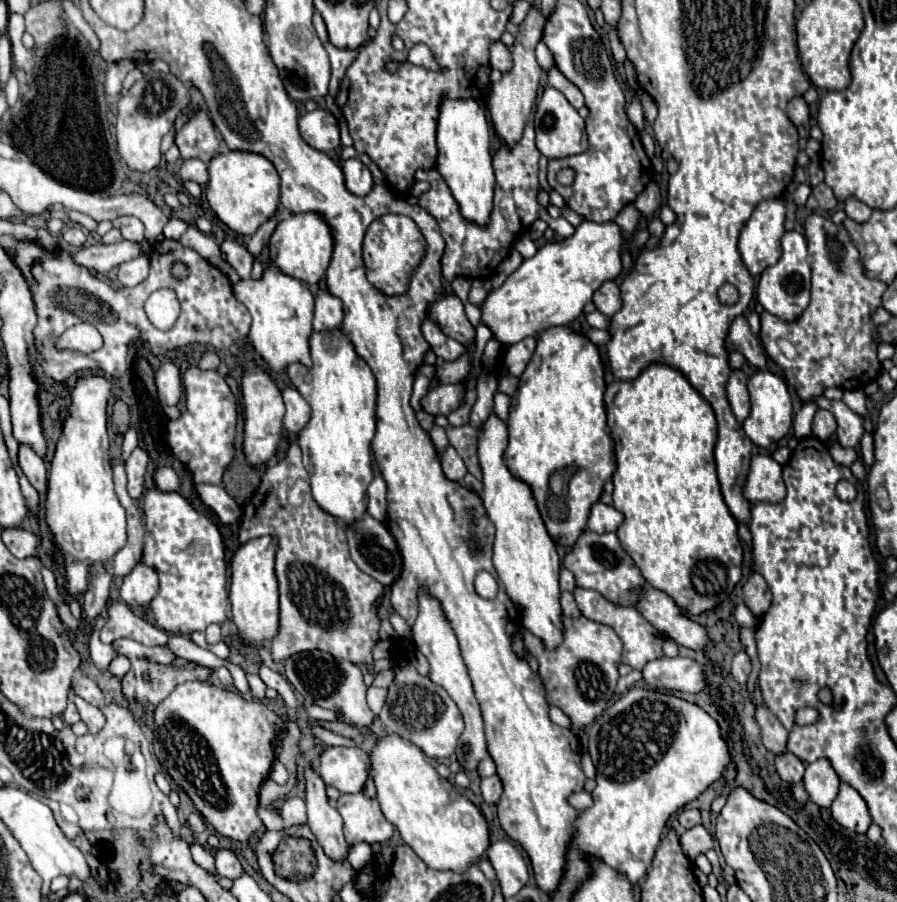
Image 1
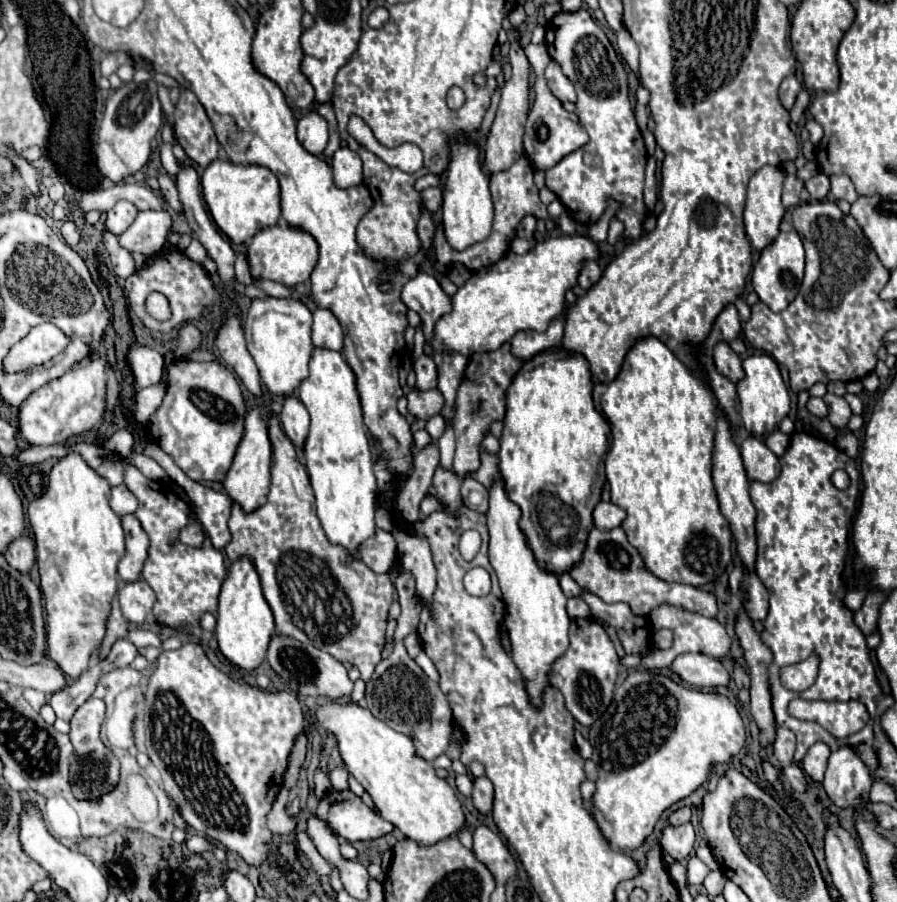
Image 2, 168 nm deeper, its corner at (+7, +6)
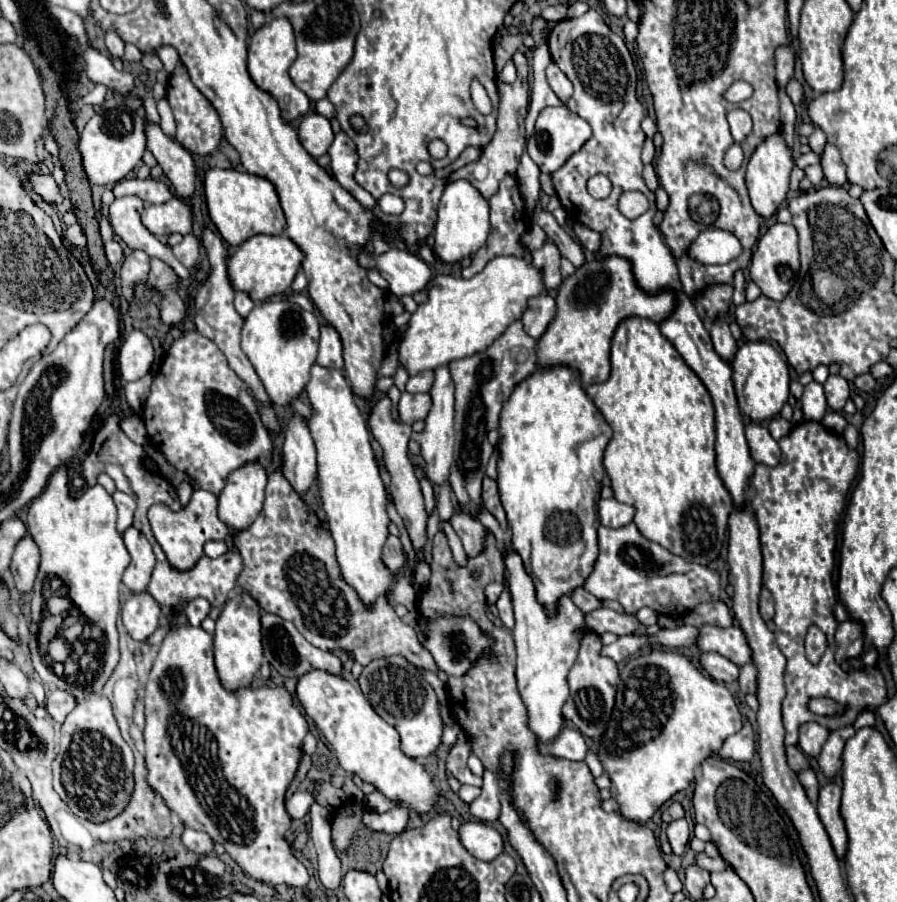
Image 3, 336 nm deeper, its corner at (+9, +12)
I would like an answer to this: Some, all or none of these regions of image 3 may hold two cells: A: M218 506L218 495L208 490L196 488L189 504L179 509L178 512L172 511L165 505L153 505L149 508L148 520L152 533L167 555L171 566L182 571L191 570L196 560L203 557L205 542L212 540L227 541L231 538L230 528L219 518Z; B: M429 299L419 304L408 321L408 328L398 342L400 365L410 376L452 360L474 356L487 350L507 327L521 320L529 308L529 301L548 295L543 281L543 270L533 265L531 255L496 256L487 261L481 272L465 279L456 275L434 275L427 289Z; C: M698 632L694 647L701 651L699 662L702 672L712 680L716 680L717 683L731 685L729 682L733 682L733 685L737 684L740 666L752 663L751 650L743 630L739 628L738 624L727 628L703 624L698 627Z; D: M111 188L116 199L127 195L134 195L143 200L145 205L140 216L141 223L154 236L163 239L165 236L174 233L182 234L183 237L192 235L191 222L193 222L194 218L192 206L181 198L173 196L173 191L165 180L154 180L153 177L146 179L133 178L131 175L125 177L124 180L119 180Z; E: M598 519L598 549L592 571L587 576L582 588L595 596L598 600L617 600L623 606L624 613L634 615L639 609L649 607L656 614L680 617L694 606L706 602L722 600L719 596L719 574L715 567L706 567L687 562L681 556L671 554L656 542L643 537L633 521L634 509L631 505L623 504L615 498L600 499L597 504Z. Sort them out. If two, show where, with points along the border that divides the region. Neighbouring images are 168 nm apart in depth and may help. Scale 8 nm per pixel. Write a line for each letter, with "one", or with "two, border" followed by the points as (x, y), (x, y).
A: one
B: one
C: two, border (701, 653), (703, 651), (716, 651), (739, 667)
D: two, border (173, 196), (167, 201), (160, 203), (148, 202), (145, 204)
E: two, border (631, 522), (619, 527), (600, 525)

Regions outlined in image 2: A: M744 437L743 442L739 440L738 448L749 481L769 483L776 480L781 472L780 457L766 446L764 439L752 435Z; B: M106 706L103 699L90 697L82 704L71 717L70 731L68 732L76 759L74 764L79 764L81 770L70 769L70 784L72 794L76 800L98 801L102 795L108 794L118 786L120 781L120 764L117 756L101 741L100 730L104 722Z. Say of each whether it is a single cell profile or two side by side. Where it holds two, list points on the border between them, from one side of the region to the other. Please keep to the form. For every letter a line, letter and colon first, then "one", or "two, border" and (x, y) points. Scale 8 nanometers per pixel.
A: one
B: one

